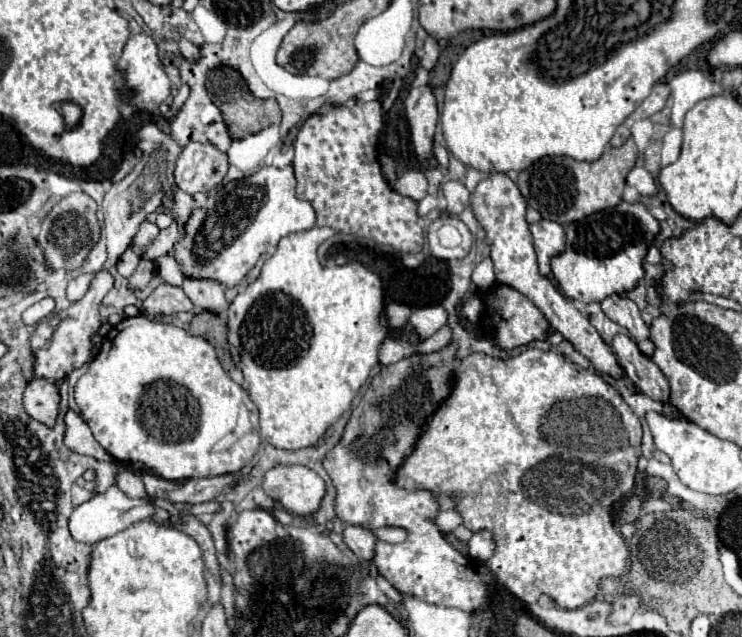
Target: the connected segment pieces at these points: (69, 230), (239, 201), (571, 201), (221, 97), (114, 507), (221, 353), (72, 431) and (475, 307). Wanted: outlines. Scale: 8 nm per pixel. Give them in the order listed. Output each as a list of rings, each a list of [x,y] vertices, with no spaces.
[[[72,192],[66,198],[62,198],[62,202],[58,202],[50,210],[46,220],[42,222],[40,234],[36,236],[36,244],[42,248],[46,266],[52,272],[62,268],[78,270],[98,240],[100,240],[100,226],[96,220],[96,202],[84,192]]]
[[[294,166],[260,168],[256,174],[228,182],[208,196],[206,208],[196,208],[186,224],[186,236],[174,246],[174,256],[184,276],[214,278],[224,286],[236,286],[256,260],[292,232],[310,230],[316,210],[294,194]]]
[[[628,138],[618,148],[608,148],[594,162],[578,162],[566,156],[546,156],[520,172],[518,188],[526,202],[542,214],[542,218],[554,220],[558,224],[574,222],[594,212],[614,208],[622,200],[626,174],[636,166],[638,156],[640,150],[632,138]]]
[[[218,66],[218,68],[212,70],[212,74],[208,74],[208,80],[210,80],[212,100],[222,110],[224,120],[226,120],[226,124],[230,124],[230,134],[234,138],[244,138],[244,136],[248,136],[252,132],[258,132],[258,130],[270,126],[270,124],[280,124],[280,120],[282,120],[280,104],[274,98],[266,98],[266,100],[256,98],[250,92],[246,80],[234,68]]]
[[[112,484],[104,494],[96,492],[90,500],[76,506],[70,520],[68,520],[68,528],[70,528],[70,533],[76,541],[84,544],[94,544],[94,542],[100,542],[100,540],[104,540],[108,536],[114,536],[116,532],[128,528],[136,520],[148,518],[152,514],[154,514],[154,506],[150,502],[132,500],[124,492],[120,492],[120,488],[116,484]]]
[[[200,312],[200,314],[194,314],[192,322],[190,322],[190,328],[188,328],[190,334],[194,336],[204,336],[206,340],[210,340],[216,348],[216,354],[224,366],[224,370],[232,370],[234,368],[234,362],[232,362],[232,356],[228,352],[228,340],[226,340],[226,322],[220,314],[214,314],[214,312]]]
[[[68,410],[64,414],[64,422],[66,422],[66,432],[64,432],[64,444],[78,452],[78,454],[86,454],[92,456],[96,460],[106,460],[112,462],[112,456],[94,440],[90,428],[80,420],[78,414],[74,414],[72,410]]]
[[[472,296],[470,302],[464,302],[464,306],[462,306],[462,316],[466,316],[470,322],[476,322],[476,320],[480,318],[482,310],[484,310],[482,300],[480,300],[478,296]]]

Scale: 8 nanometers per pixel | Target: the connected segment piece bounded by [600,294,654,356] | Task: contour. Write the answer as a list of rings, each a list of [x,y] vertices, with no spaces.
[[[612,294],[612,296],[606,296],[602,302],[600,302],[604,314],[614,320],[616,324],[628,328],[638,344],[638,348],[650,356],[650,352],[654,350],[654,344],[650,342],[650,332],[648,332],[648,326],[644,324],[642,316],[640,316],[640,310],[638,306],[624,294]]]

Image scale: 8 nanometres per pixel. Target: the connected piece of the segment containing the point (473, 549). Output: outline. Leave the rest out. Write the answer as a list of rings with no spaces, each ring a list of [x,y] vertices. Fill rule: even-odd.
[[[482,530],[482,532],[476,532],[472,536],[472,540],[468,542],[468,548],[470,548],[470,556],[474,560],[482,560],[486,562],[492,554],[494,554],[494,540],[490,536],[490,532]]]

